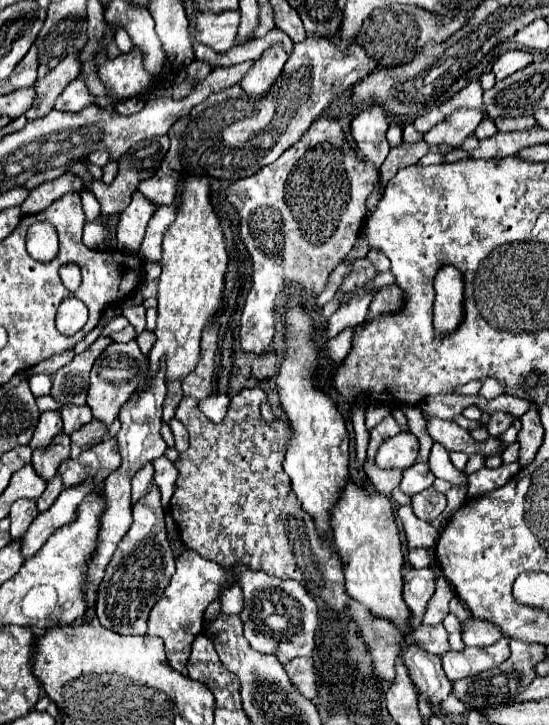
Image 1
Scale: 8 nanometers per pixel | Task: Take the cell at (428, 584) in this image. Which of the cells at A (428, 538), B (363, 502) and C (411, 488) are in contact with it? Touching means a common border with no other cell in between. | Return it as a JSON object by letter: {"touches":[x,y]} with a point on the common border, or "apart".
{"A":"apart","B":{"touches":[402,596]},"C":"apart"}

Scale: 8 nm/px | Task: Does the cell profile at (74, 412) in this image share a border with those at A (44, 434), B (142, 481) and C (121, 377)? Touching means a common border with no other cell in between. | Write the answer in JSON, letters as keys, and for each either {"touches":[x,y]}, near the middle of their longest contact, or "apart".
{"A":{"touches":[61,420]},"B":"apart","C":{"touches":[90,411]}}

